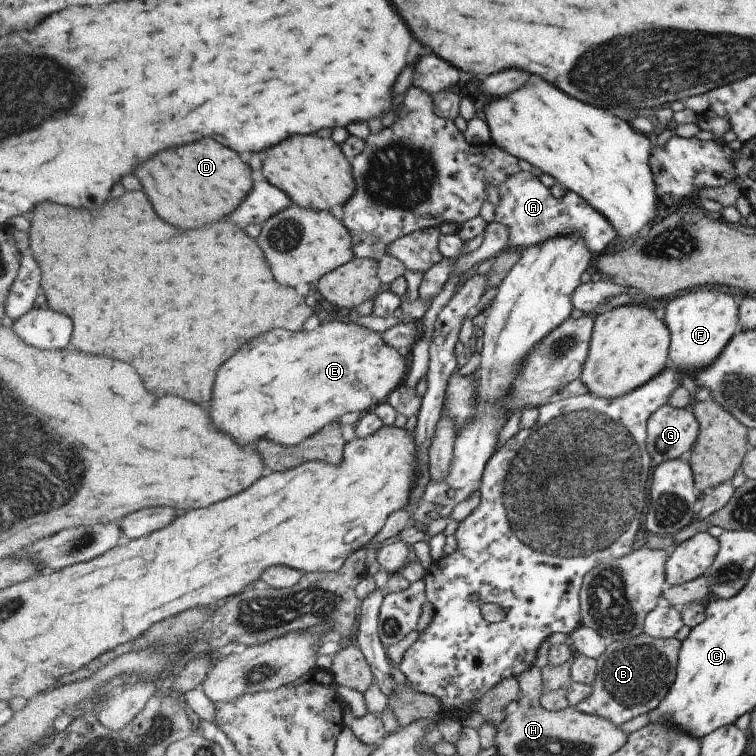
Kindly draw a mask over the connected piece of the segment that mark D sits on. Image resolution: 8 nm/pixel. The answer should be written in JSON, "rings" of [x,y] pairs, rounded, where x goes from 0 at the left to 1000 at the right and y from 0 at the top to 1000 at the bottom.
{"rings":[[[269,183],[263,188],[210,201],[208,206],[189,214],[179,225],[179,230],[189,241],[208,283],[216,291],[234,296],[237,302],[282,296],[295,286],[311,280],[332,257],[341,234],[313,201],[282,183]]]}

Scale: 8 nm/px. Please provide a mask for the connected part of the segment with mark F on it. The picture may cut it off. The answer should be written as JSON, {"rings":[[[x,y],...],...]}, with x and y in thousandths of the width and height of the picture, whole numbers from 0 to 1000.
{"rings":[[[933,378],[922,386],[909,386],[880,402],[877,411],[880,429],[888,437],[886,484],[898,495],[911,497],[930,487],[943,484],[959,463],[959,455],[979,439],[979,407],[972,403],[970,392],[951,378]]]}

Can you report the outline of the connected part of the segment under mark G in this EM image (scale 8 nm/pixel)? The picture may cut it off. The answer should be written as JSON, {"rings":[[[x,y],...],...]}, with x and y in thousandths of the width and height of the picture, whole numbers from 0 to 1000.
{"rings":[[[934,513],[921,515],[913,540],[880,536],[858,554],[857,597],[869,616],[882,608],[896,608],[917,593],[925,577],[918,537],[934,528],[943,528],[940,519]]]}

